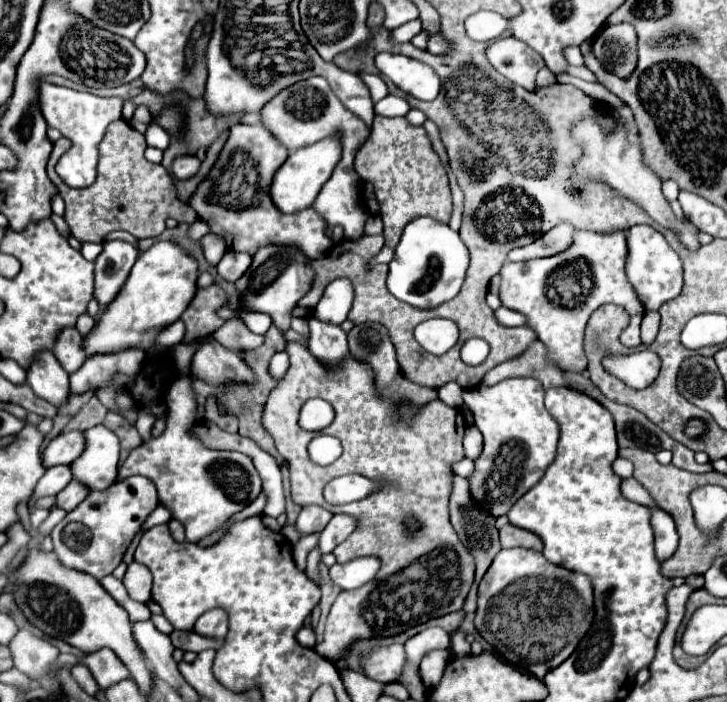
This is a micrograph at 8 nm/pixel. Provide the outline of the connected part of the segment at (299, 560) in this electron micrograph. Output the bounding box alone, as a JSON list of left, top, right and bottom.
[293,534,319,570]

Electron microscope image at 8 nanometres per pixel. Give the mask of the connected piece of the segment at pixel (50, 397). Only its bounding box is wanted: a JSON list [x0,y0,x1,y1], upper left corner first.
[27,352,69,408]

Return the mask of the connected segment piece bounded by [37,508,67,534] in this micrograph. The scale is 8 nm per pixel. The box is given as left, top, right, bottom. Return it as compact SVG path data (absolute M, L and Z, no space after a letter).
M53 508L51 514L49 514L49 518L47 518L47 520L41 524L41 528L37 530L37 534L49 534L49 532L51 532L51 530L53 530L65 516L67 516L65 510L61 510L61 508Z

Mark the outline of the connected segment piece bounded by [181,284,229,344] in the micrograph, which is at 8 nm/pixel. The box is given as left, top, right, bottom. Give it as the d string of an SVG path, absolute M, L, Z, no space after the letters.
M217 284L201 288L193 298L193 302L189 304L189 308L181 314L181 320L185 322L185 328L187 328L183 344L189 344L201 336L213 334L215 330L221 328L225 320L217 316L217 310L223 308L227 300L229 300L227 292Z

